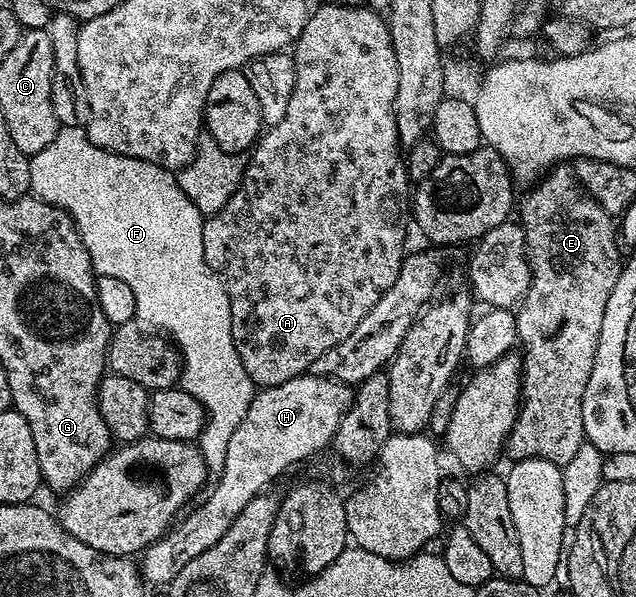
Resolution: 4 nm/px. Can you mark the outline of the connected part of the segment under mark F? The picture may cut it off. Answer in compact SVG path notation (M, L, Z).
M61 128L57 137L51 142L51 146L39 150L39 154L32 156L29 162L29 169L31 170L32 195L48 204L55 204L64 212L69 213L73 223L77 225L77 232L81 235L85 248L89 252L94 273L97 276L114 276L123 282L127 282L127 286L131 286L131 294L135 298L135 306L137 307L136 319L142 325L171 338L172 343L179 349L183 361L179 381L180 387L184 388L186 392L190 392L205 407L205 429L201 431L199 437L201 457L204 458L206 469L210 473L220 473L227 455L227 446L230 445L231 434L243 422L244 415L247 414L248 407L251 406L255 385L251 382L247 370L243 370L243 362L239 362L239 354L235 350L235 342L231 338L231 306L227 298L227 290L223 290L223 282L213 273L211 266L207 266L205 261L205 255L203 254L203 226L205 225L205 220L201 215L201 211L193 205L191 198L187 198L187 194L183 194L183 190L177 185L177 177L172 171L154 164L148 164L142 160L136 160L130 156L117 156L114 152L104 152L104 150L96 148L90 142L86 129L83 128Z

